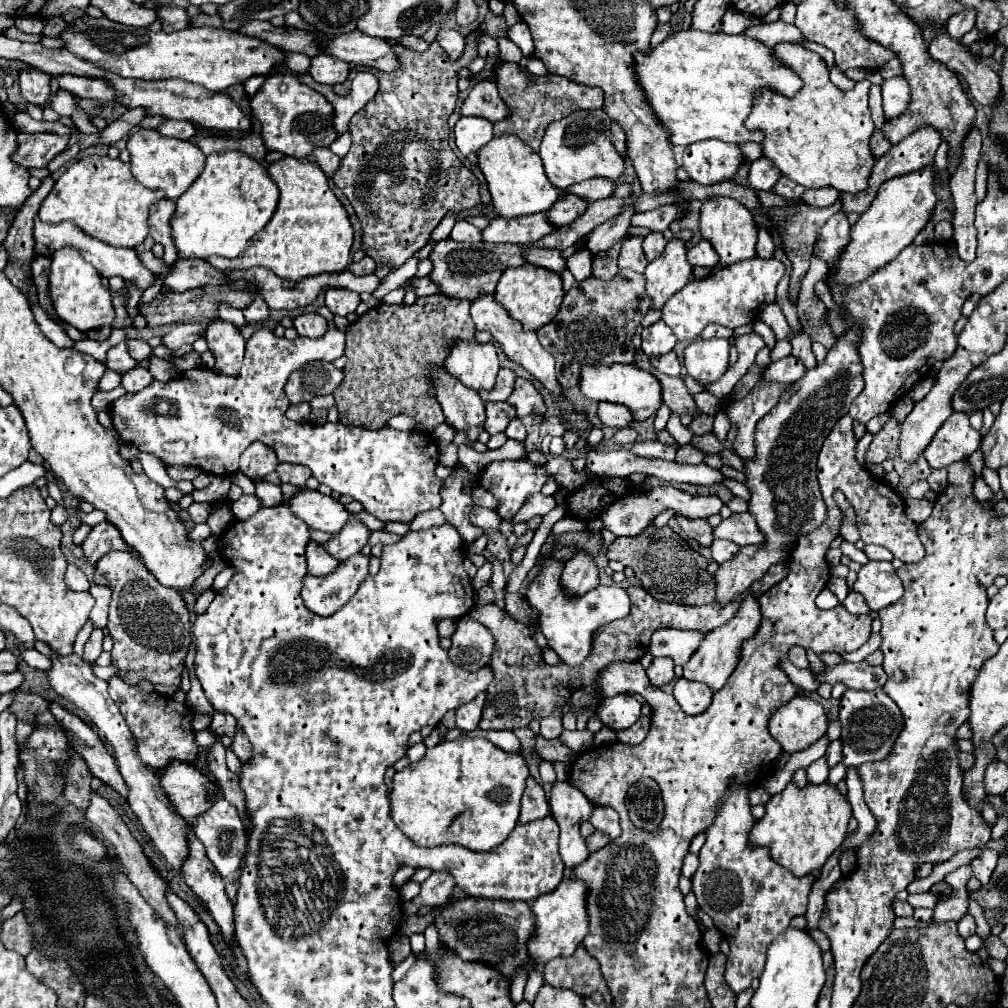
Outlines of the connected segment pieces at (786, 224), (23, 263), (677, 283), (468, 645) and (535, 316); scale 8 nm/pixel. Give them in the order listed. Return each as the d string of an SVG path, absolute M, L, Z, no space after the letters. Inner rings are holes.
M840 198L832 204L832 206L828 206L828 208L810 208L810 206L806 206L806 204L800 204L800 206L790 206L788 210L774 210L772 212L772 220L780 226L780 234L782 234L782 238L784 238L784 250L786 250L786 256L790 258L790 262L792 262L792 278L790 278L790 290L788 290L788 294L790 294L790 298L796 302L796 298L798 298L798 290L800 290L800 280L804 278L804 274L808 272L808 260L810 260L810 256L812 256L812 250L814 250L814 242L816 242L816 238L818 238L818 234L820 234L820 228L824 226L824 222L830 218L830 216L834 216L836 212L840 212L842 210L842 204L840 204Z
M48 174L46 178L42 178L40 182L40 188L34 190L28 200L24 202L24 206L20 208L20 212L16 214L10 230L8 230L8 236L4 240L4 248L8 252L8 264L4 268L4 274L6 278L18 288L22 290L26 296L28 296L28 290L30 290L30 266L32 266L32 256L34 256L34 218L38 214L38 208L42 204L42 200L50 194L54 186L54 180L52 176Z
M680 238L668 240L662 256L646 266L646 292L652 296L652 308L662 308L692 276L686 260L686 244Z
M462 616L456 632L452 634L452 646L448 650L450 662L458 664L464 670L478 670L490 662L494 638L488 628L470 616Z
M526 264L520 268L506 268L502 272L502 278L494 294L494 300L500 306L504 306L508 314L522 324L524 330L538 330L540 326L548 324L556 316L562 298L564 298L564 290L562 290L560 274L534 264Z

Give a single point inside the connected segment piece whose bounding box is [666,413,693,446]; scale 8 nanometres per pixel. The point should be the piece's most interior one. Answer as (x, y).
(681, 434)

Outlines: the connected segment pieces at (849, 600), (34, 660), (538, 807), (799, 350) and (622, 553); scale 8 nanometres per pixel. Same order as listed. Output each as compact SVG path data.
M854 590L846 596L846 600L844 600L842 604L844 604L852 614L856 614L856 616L858 616L858 614L868 614L868 612L870 612L870 608L868 608L866 602L864 602L864 596L858 594L858 592L854 592Z
M17 641L16 646L19 649L21 658L28 666L41 671L50 669L51 662L48 656L41 654L35 648L26 648L24 643L20 641Z
M528 776L526 790L522 794L522 808L520 808L520 824L528 824L532 820L540 820L550 814L546 794L542 786L534 780L534 776Z
M804 332L798 334L796 338L790 340L790 344L792 344L792 356L796 356L798 360L802 360L806 368L816 366L816 358L814 358L814 354L812 354L812 350L810 350L812 340L810 340L808 334L804 334Z
M648 524L648 528L638 536L616 538L608 548L608 560L620 560L624 566L630 566L642 582L642 588L646 588L656 600L702 606L710 604L716 596L716 580L706 570L708 560L690 548L690 544L684 544L684 538L680 538L668 526L656 528L654 524Z

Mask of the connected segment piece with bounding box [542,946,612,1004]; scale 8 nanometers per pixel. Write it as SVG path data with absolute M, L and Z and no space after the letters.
M578 946L568 958L554 958L542 972L550 986L574 990L580 996L600 992L608 1004L612 1002L608 986L600 974L600 964L584 950L584 946Z

